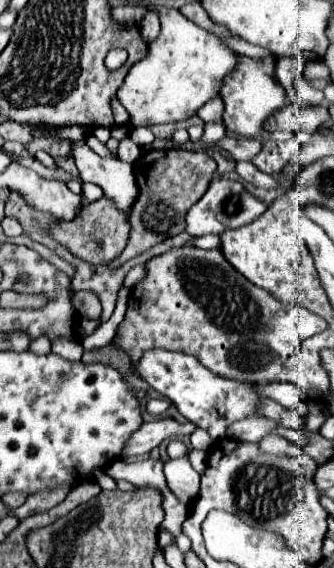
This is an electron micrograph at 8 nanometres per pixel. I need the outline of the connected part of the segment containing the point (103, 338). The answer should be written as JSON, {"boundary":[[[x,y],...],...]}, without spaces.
{"boundary":[[[123,286],[119,290],[119,302],[115,306],[113,316],[107,322],[102,322],[101,326],[93,334],[82,339],[84,351],[97,350],[111,343],[116,334],[117,327],[123,322],[123,316],[125,316],[125,310],[127,310],[127,300],[129,300],[127,296],[129,296],[129,290]]]}

